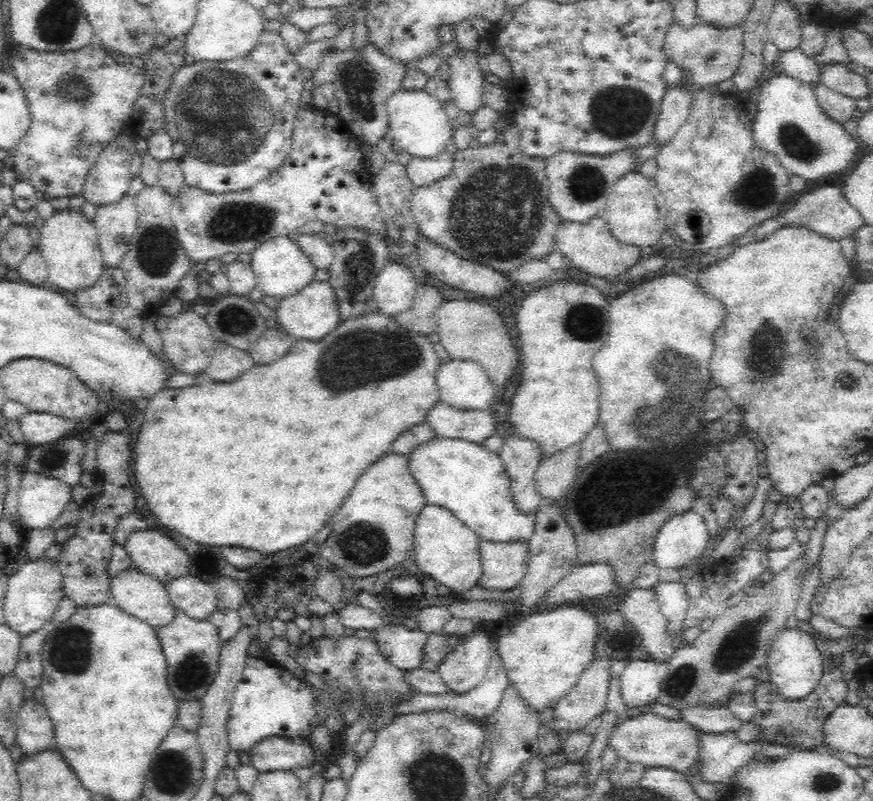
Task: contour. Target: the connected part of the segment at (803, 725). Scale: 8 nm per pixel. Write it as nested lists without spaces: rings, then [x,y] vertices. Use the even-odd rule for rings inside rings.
[[[841,667],[833,668],[831,672],[824,673],[816,687],[804,698],[789,699],[780,695],[775,686],[768,682],[756,682],[752,688],[755,712],[750,719],[758,730],[758,742],[776,742],[776,744],[804,746],[812,749],[820,746],[820,722],[836,708],[844,698],[847,682],[842,678]]]

